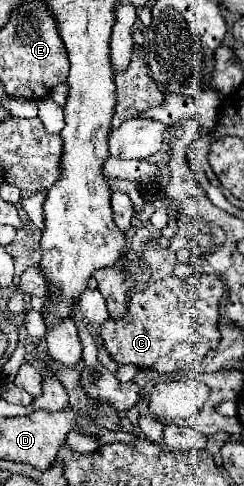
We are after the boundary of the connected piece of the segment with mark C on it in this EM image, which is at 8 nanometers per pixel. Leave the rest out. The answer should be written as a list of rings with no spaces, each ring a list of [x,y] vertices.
[[[195,273],[187,279],[175,275],[153,281],[141,291],[133,291],[123,319],[107,319],[99,335],[111,357],[121,365],[135,365],[157,373],[173,373],[203,363],[209,351],[221,343],[219,305],[225,283],[217,273]]]

